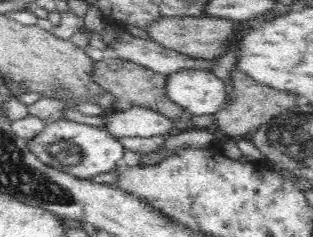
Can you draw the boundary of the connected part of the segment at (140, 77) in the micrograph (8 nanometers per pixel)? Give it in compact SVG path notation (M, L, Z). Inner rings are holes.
M106 54L103 59L95 62L94 75L99 85L120 101L128 101L134 106L155 109L172 119L186 114L183 106L172 101L172 98L168 96L167 84L171 82L171 77L168 75L160 74L142 64L136 64L113 54Z

